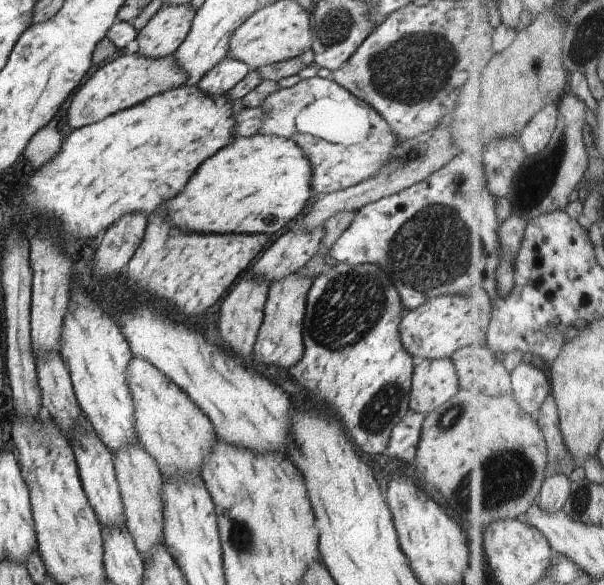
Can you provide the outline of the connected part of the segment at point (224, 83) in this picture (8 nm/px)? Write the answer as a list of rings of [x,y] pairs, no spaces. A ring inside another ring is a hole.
[[[226,55],[221,62],[217,62],[196,85],[201,92],[205,92],[207,96],[223,96],[235,84],[238,84],[250,69],[247,64],[233,60],[233,56]]]

